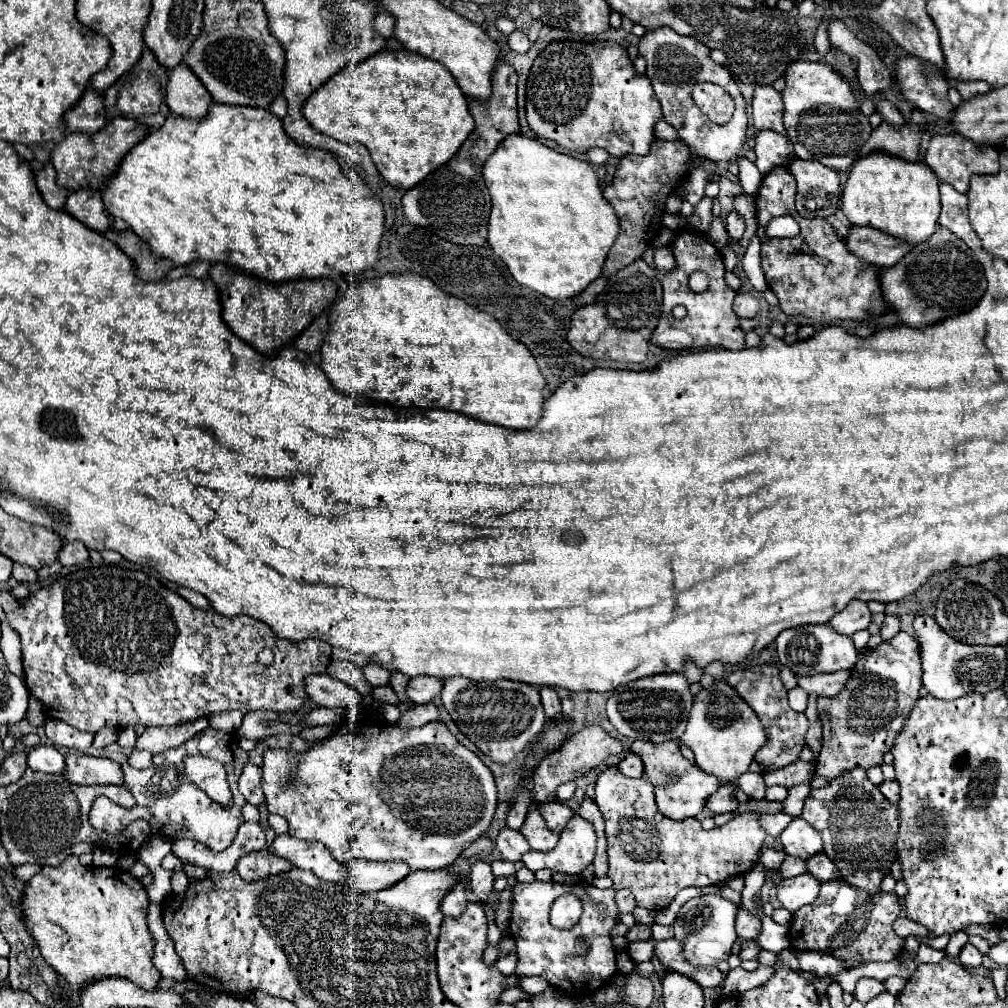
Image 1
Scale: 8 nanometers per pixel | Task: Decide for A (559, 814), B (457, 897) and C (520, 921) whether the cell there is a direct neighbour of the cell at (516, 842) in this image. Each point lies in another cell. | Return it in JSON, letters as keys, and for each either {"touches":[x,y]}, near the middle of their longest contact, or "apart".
{"A":"apart","B":"apart","C":"apart"}

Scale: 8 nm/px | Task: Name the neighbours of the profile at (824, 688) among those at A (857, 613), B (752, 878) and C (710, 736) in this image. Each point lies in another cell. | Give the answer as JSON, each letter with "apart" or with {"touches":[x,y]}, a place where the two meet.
{"A":"apart","B":"apart","C":"apart"}

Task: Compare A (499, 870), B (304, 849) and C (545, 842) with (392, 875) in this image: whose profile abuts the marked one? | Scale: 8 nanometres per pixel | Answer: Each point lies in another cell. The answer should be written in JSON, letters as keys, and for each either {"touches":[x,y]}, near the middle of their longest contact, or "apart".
{"A":"apart","B":{"touches":[349,874]},"C":"apart"}

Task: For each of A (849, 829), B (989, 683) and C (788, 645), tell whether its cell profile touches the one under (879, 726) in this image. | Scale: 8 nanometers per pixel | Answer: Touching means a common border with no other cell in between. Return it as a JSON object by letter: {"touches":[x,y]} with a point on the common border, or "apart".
{"A":{"touches":[848,770]},"B":{"touches":[921,663]},"C":{"touches":[856,661]}}

